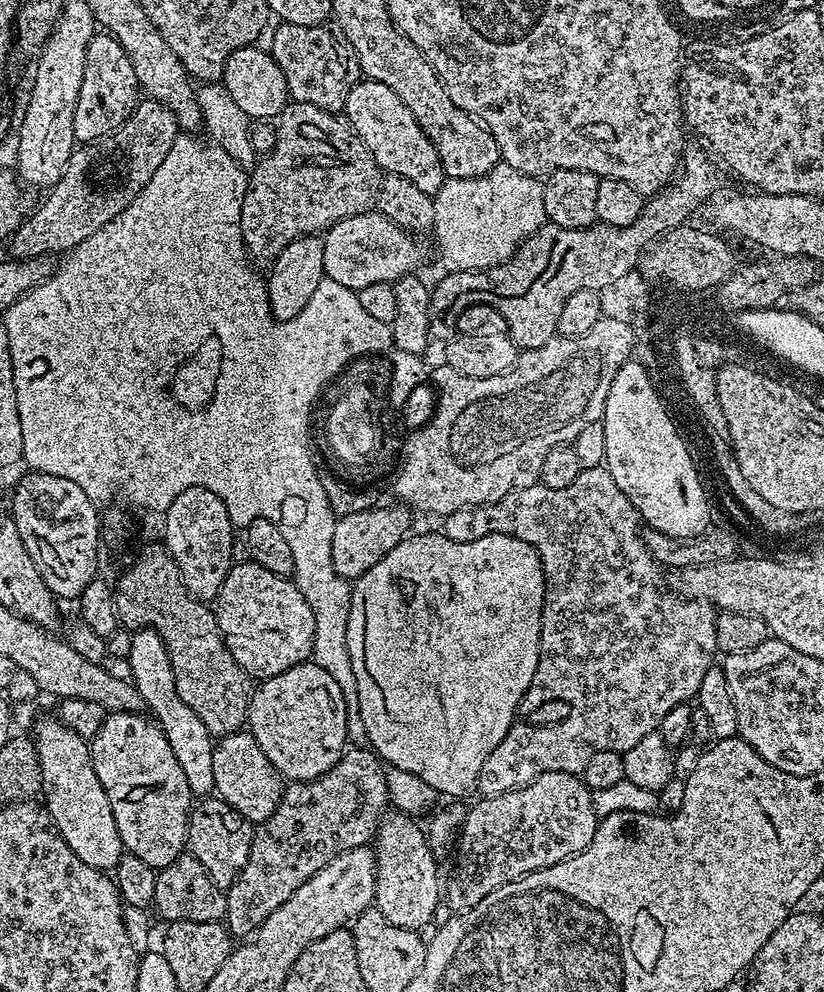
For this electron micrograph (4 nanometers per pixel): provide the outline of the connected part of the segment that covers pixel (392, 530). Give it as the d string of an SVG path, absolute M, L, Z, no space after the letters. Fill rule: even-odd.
M402 504L398 506L375 507L372 511L359 511L337 517L334 526L334 546L330 550L330 558L334 558L334 570L343 580L355 582L374 562L386 558L394 546L401 544L409 533L411 509Z

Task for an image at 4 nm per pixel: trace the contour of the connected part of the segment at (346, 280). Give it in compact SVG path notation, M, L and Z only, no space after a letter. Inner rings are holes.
M378 210L347 216L328 229L322 239L325 277L355 292L375 282L395 283L411 275L420 260L417 239Z

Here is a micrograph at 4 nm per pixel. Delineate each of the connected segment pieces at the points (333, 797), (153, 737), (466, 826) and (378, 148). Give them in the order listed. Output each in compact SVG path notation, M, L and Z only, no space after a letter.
M352 746L345 751L344 757L331 768L326 774L322 774L313 780L298 780L289 783L285 787L282 798L278 802L278 806L274 810L274 814L270 814L270 818L266 818L261 824L255 825L252 833L252 845L250 846L250 858L246 858L246 866L242 866L242 870L238 874L238 878L226 890L228 905L226 906L226 927L233 937L244 938L249 935L250 929L253 927L252 920L252 895L255 892L280 892L279 894L287 894L298 890L298 886L302 886L302 882L315 874L322 866L326 866L326 862L330 862L342 850L347 848L357 848L363 844L368 844L375 837L376 829L379 828L381 820L386 815L386 809L389 807L388 791L386 790L386 768L379 756L368 746Z
M114 712L105 715L104 724L98 730L98 734L90 741L92 750L92 761L94 762L94 774L98 774L98 782L102 782L102 790L106 790L106 798L110 800L110 810L114 812L114 826L118 826L118 838L122 838L124 851L142 858L142 862L147 862L151 868L162 869L170 866L185 851L188 842L188 814L194 807L193 788L186 782L186 774L182 774L182 766L178 766L178 761L174 759L174 754L170 751L170 742L162 734L160 725L153 722L147 715L135 712Z
M547 772L506 794L477 799L477 804L467 809L454 844L456 861L442 888L449 909L453 913L470 910L486 894L590 846L598 823L592 794L579 775Z
M367 78L360 79L354 90L350 90L350 98L346 98L343 115L366 146L366 150L370 150L374 162L384 172L402 174L402 178L414 182L418 190L431 197L444 185L446 177L438 158L438 150L434 150L422 126L414 122L414 114L406 110L402 98L398 98L398 94L390 90L390 86L382 86L382 82Z

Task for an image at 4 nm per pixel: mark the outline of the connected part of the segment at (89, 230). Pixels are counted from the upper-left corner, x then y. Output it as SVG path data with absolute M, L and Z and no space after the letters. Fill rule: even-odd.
M141 99L135 110L114 130L109 136L103 136L97 140L91 140L88 144L80 144L73 148L66 166L62 170L62 178L53 188L47 189L44 201L36 209L27 213L26 219L21 222L19 228L12 233L10 245L11 255L18 260L38 260L44 257L52 258L55 252L67 254L73 248L86 242L90 234L98 234L112 220L119 220L122 210L138 198L138 194L154 178L154 170L162 166L170 146L174 146L174 138L178 134L176 119L170 110L159 100Z

